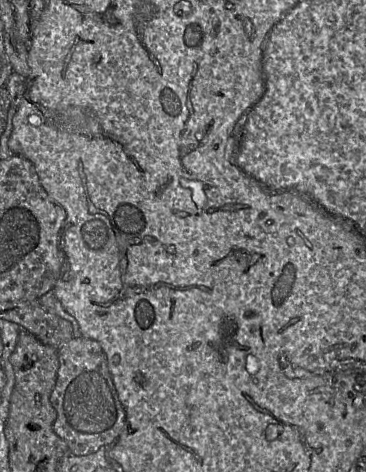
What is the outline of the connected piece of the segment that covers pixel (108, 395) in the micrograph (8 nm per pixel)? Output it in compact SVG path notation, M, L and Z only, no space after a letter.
M88 337L72 338L60 346L58 358L57 379L50 396L51 404L57 413L53 425L54 432L65 441L68 451L76 456L89 455L103 446L113 445L125 425L125 410L118 398L102 346Z

